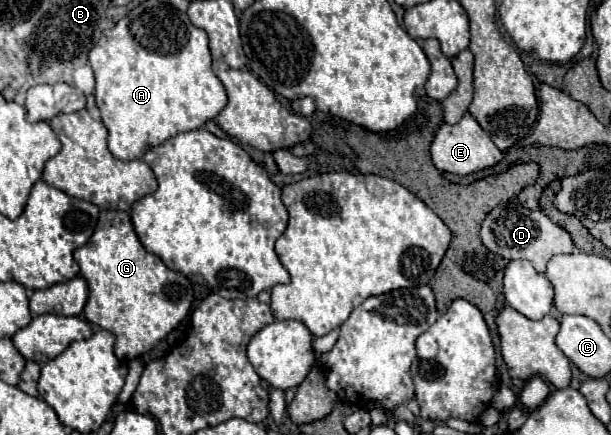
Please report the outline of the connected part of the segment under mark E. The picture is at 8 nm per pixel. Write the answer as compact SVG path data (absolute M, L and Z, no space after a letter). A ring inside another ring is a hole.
M465 113L463 119L455 125L443 123L431 143L431 159L439 171L449 171L455 175L469 175L473 171L481 171L485 167L493 167L503 159L503 153L495 147L491 137L479 127L479 123Z

